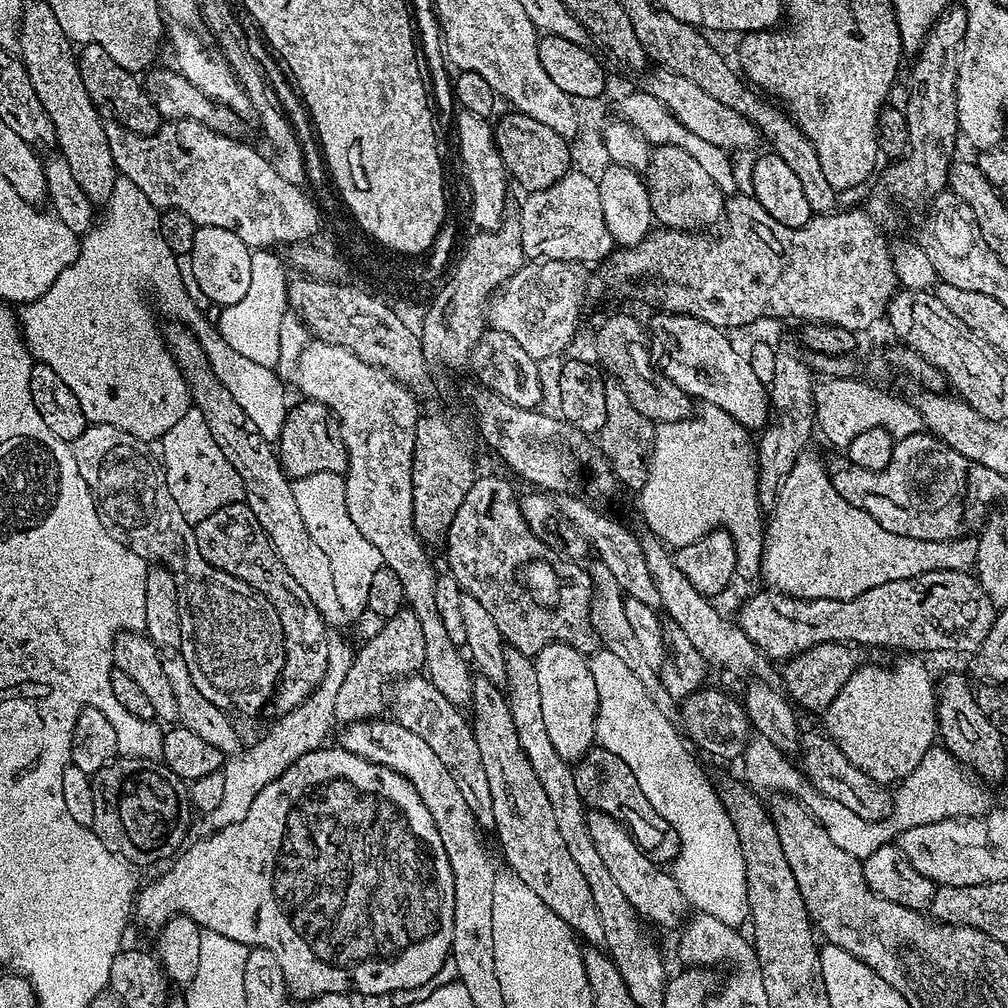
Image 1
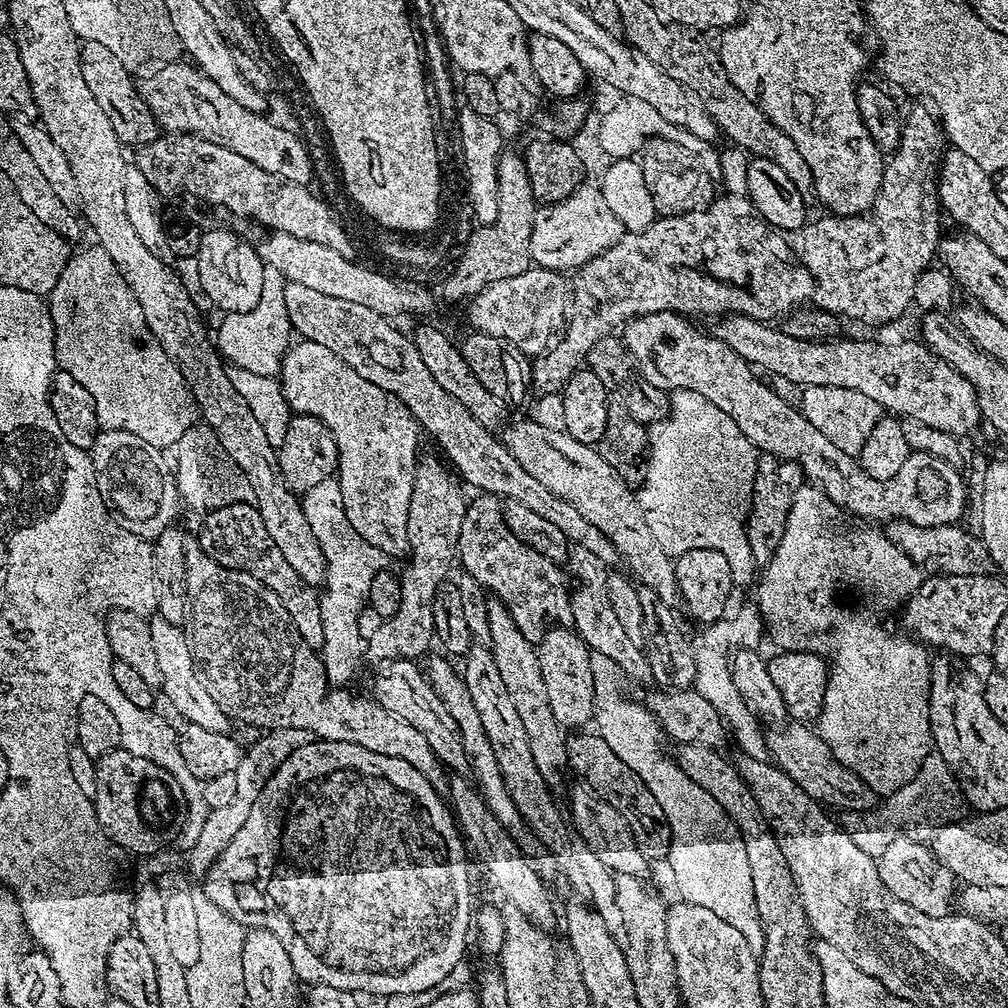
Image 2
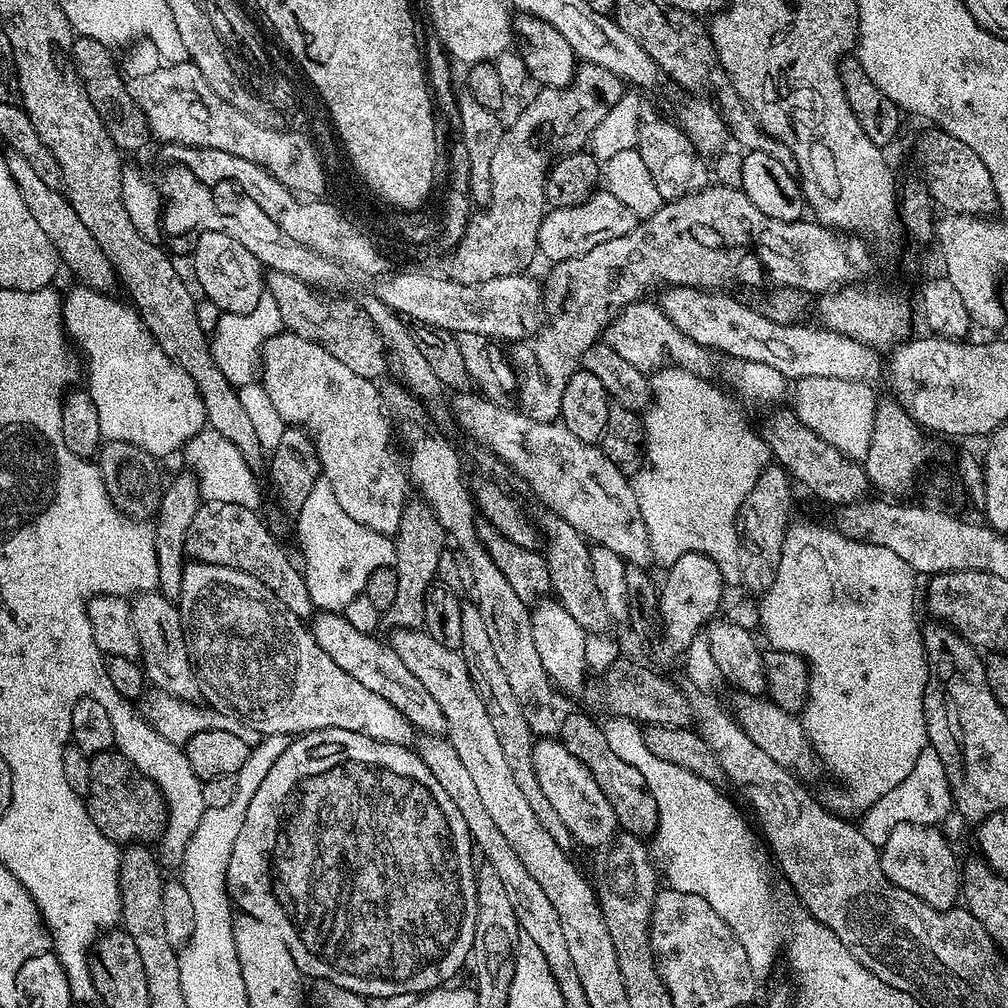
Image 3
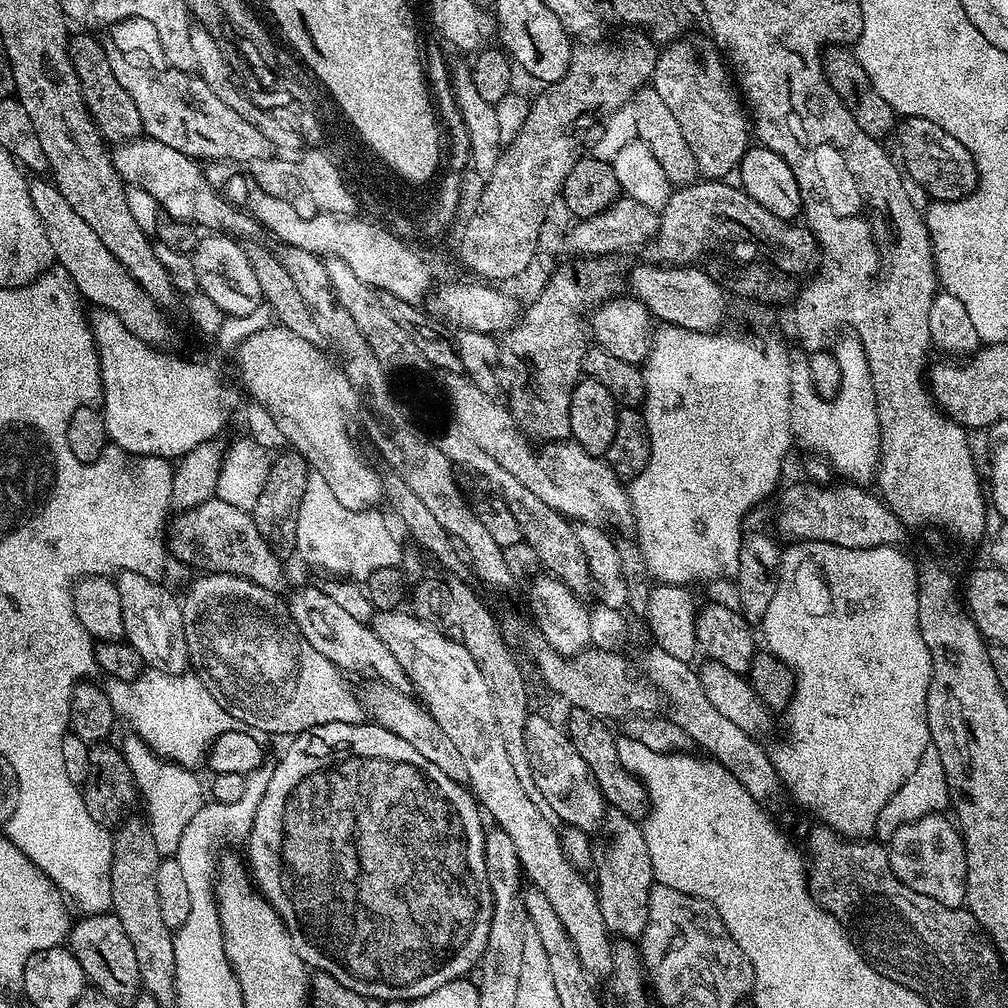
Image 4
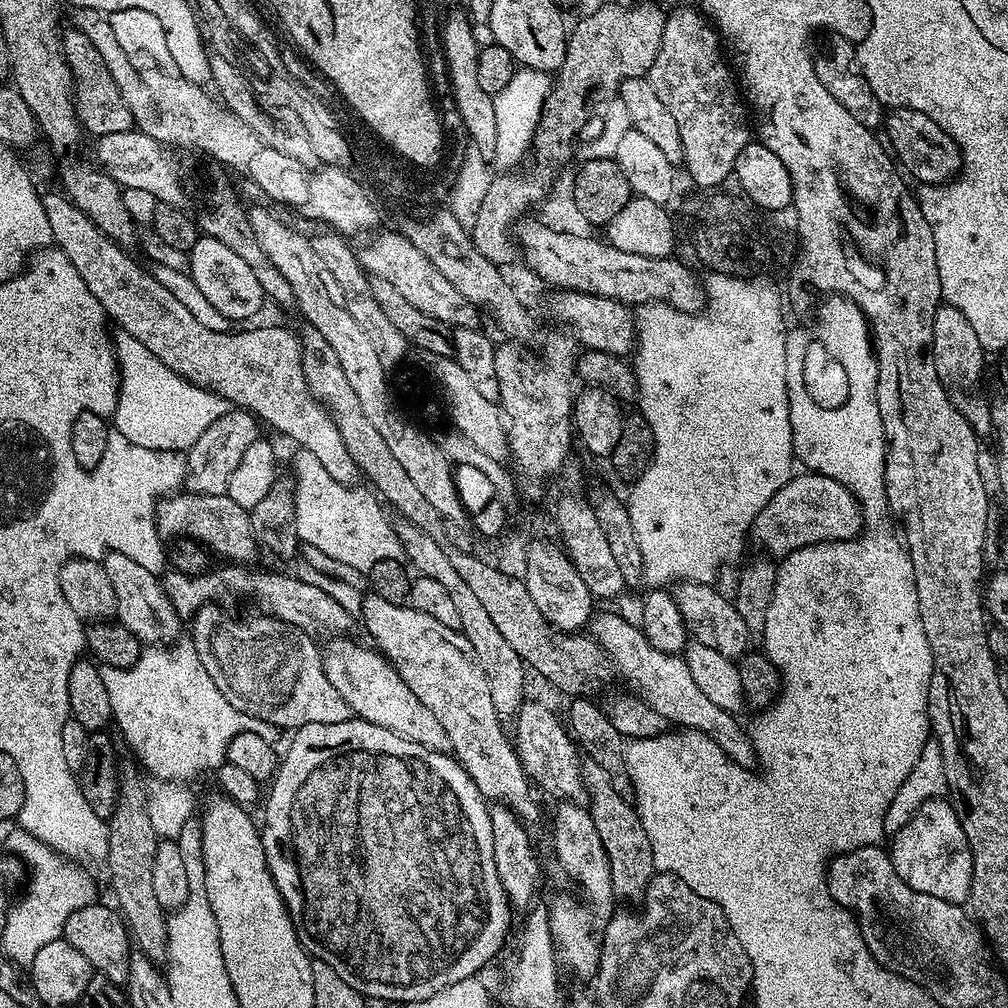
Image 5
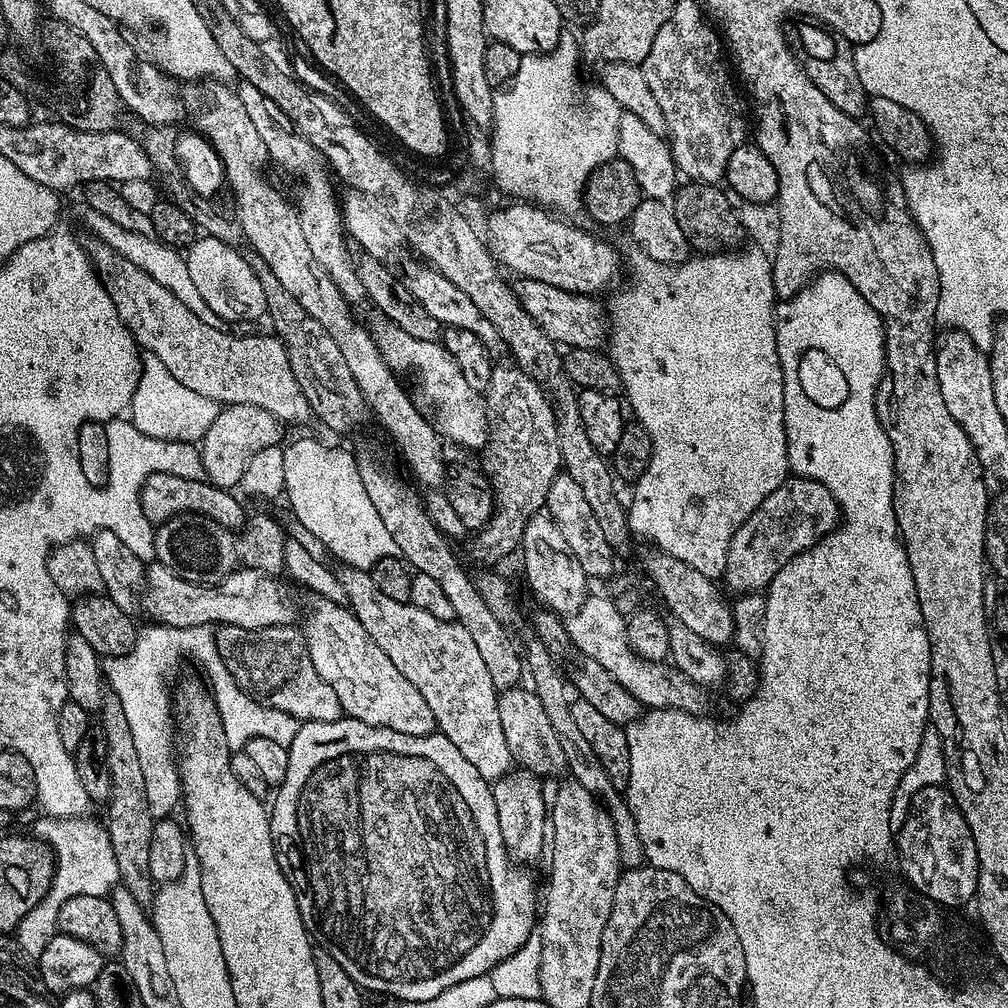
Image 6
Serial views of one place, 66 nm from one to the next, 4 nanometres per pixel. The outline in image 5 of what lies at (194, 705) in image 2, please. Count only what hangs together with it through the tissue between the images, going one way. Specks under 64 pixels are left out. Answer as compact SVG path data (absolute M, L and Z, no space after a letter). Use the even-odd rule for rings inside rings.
M110 552L105 555L104 569L114 589L116 599L115 619L130 634L139 638L144 646L168 646L180 636L180 617L174 610L170 598L164 593L161 577L155 572L146 570L142 562L134 562L127 552Z

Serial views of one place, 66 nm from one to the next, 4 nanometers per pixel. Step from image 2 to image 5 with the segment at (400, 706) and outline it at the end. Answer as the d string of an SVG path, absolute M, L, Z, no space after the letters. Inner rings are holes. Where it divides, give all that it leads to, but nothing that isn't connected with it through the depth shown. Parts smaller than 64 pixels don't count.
M220 566L224 568L213 567L202 576L191 576L185 572L168 570L163 573L162 583L164 593L170 598L170 602L174 606L174 610L182 618L191 618L195 616L197 610L204 604L223 601L223 596L249 596L252 600L260 600L261 609L266 610L267 615L278 618L287 624L293 624L301 628L308 636L313 638L327 637L329 634L348 634L352 628L353 613L342 610L342 606L338 606L338 602L334 602L334 598L330 598L330 594L326 594L326 590L320 588L319 583L313 582L311 579L301 578L295 574L289 574L284 570L272 570L268 572L250 572L252 571L246 566Z

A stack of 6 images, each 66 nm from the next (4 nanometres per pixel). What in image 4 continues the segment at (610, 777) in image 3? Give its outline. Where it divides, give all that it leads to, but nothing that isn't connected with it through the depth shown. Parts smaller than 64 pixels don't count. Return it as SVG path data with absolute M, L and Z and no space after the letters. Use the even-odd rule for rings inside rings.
M569 707L568 724L566 731L568 739L574 742L574 750L582 754L582 762L586 762L588 769L592 771L592 777L596 779L596 785L600 788L600 793L611 807L622 810L622 814L643 818L648 814L648 791L644 788L644 783L633 773L622 766L622 758L618 758L617 737L612 736L612 732L607 723L599 716L590 714L590 710Z

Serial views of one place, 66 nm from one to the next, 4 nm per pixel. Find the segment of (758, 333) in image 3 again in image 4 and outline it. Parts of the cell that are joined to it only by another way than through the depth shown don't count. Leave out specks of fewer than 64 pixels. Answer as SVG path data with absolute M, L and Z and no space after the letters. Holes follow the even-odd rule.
M659 262L640 264L631 269L626 288L642 301L657 321L674 324L695 332L715 332L728 312L729 297L725 289L700 266L669 266Z

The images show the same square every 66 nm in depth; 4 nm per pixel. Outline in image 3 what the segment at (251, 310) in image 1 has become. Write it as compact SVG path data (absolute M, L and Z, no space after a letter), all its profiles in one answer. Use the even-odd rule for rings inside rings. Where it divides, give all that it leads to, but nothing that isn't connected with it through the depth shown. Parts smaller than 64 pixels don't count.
M265 291L260 296L254 310L248 311L244 315L233 312L221 313L218 318L214 330L211 331L209 341L214 362L233 387L239 388L242 385L253 383L259 375L260 353L264 344L284 328L274 298L268 291Z

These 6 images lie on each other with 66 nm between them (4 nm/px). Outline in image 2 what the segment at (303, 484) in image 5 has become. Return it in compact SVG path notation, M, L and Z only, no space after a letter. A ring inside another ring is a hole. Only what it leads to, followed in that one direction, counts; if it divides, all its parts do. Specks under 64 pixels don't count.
M329 478L318 482L316 486L310 486L310 490L303 493L302 507L306 514L306 522L310 522L310 530L314 530L314 538L318 538L318 546L322 546L325 570L322 595L320 596L320 609L322 610L323 646L320 649L320 657L324 664L324 673L331 687L345 687L356 672L356 665L365 659L367 639L361 634L358 626L360 612L366 607L368 591L370 590L370 578L382 567L385 567L386 557L384 551L370 542L366 542L350 526L350 522L344 513L342 506L342 490L340 481Z

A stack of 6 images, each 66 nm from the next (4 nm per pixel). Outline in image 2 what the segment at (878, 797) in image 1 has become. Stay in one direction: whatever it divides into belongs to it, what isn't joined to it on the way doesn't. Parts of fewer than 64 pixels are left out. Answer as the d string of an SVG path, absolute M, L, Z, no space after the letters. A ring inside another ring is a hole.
M788 720L765 731L765 749L784 773L794 779L806 794L826 806L838 806L845 811L869 811L876 793L848 767L842 766L819 733L803 721Z

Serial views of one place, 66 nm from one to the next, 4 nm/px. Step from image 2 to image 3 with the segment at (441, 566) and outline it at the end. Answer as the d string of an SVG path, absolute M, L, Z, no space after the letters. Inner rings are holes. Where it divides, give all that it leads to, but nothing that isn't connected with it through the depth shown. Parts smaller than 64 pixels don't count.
M419 498L405 501L399 529L394 533L397 597L382 616L383 625L390 630L421 629L425 620L425 595L432 583L440 564L442 548L446 545L443 526L429 510L428 505Z

